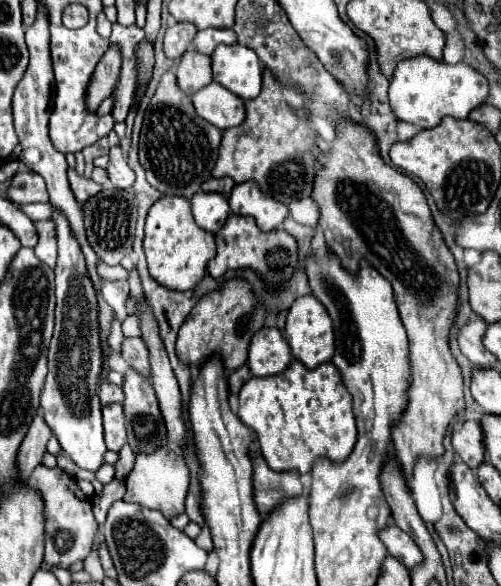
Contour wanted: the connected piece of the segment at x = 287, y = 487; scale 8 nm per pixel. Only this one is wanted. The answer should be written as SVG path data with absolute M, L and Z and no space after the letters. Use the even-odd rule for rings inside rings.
M250 450L250 456L252 456L252 468L254 468L252 472L254 502L256 502L260 516L268 516L282 498L292 498L292 496L302 494L298 472L270 470L258 450Z

